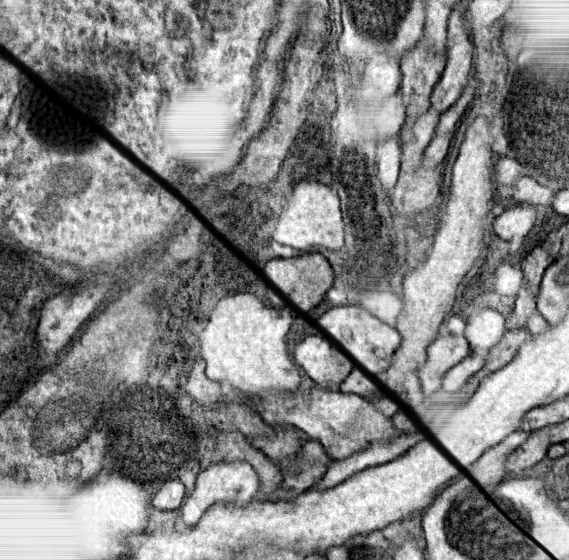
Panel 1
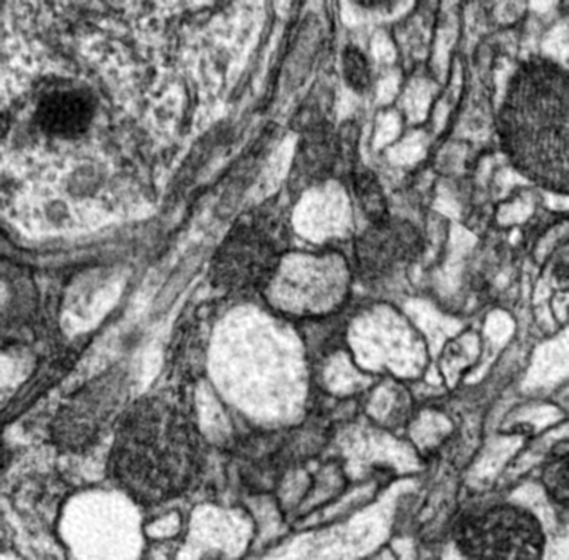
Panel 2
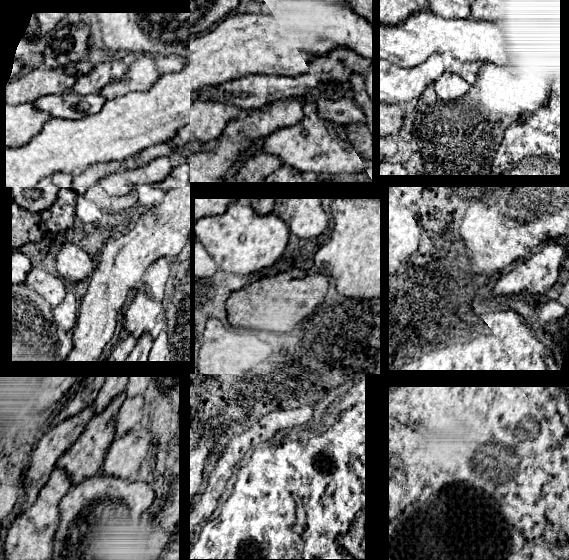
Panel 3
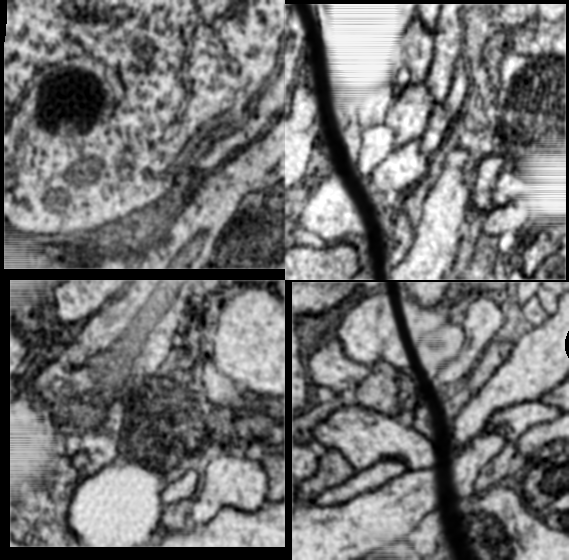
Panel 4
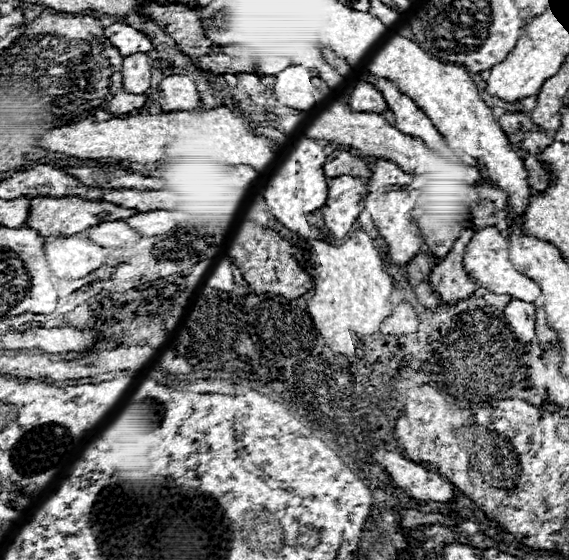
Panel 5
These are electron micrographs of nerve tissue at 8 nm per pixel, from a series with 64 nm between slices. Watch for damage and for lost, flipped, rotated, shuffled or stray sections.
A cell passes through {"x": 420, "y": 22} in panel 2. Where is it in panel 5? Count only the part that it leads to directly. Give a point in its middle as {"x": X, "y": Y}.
{"x": 55, "y": 216}

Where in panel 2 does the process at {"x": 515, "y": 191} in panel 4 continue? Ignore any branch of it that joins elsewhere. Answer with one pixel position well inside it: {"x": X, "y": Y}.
{"x": 506, "y": 178}

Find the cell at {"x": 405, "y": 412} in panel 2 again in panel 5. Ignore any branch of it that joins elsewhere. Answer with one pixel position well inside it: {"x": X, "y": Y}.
{"x": 340, "y": 161}

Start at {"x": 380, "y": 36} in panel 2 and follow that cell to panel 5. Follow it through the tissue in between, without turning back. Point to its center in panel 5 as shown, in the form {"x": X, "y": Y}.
{"x": 67, "y": 256}

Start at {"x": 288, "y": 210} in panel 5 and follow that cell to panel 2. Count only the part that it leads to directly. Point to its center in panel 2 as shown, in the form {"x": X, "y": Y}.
{"x": 387, "y": 341}

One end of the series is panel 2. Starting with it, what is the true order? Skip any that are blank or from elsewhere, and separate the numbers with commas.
2, 4, 1, 3, 5

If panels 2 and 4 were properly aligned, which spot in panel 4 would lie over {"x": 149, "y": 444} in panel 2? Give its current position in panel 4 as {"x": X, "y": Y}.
{"x": 161, "y": 416}

